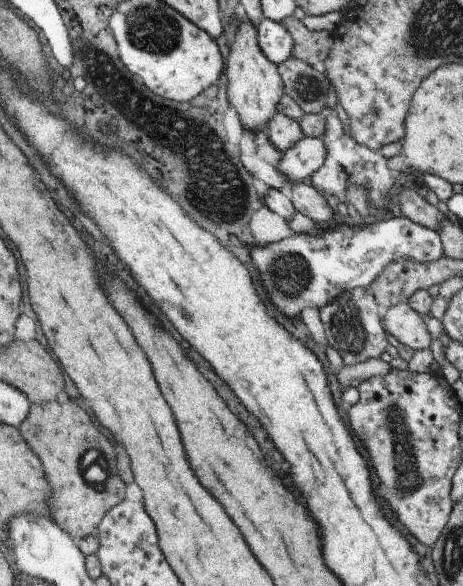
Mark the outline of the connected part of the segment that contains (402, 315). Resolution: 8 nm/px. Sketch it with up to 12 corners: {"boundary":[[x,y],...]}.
{"boundary":[[409,303],[383,311],[387,333],[415,351],[432,343]]}

